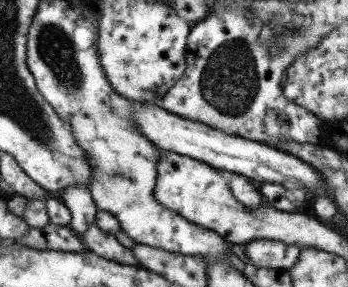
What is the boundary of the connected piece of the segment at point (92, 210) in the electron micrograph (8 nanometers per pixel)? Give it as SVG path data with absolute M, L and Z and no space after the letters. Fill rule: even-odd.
M83 185L67 186L59 192L59 199L70 212L69 226L74 234L81 236L88 224L95 222L98 208L94 205L90 192Z

